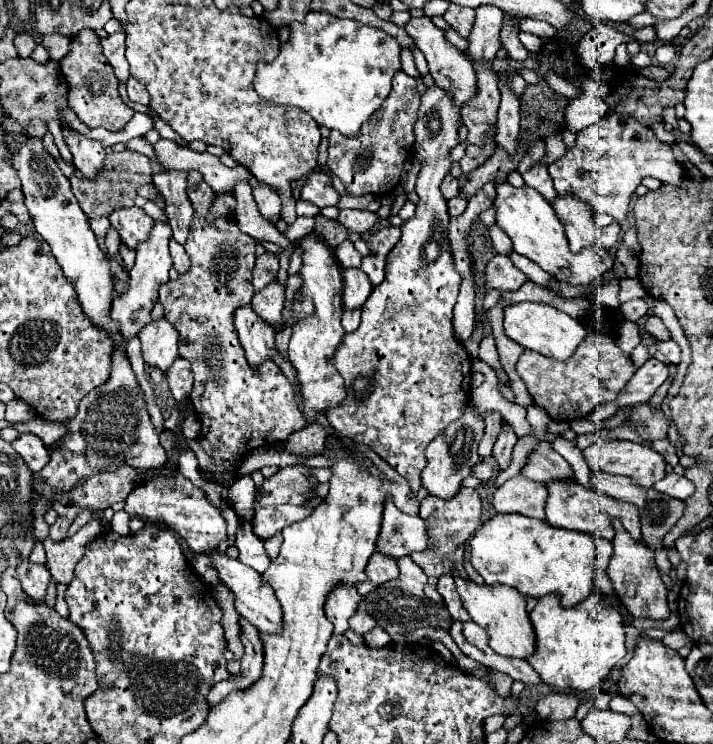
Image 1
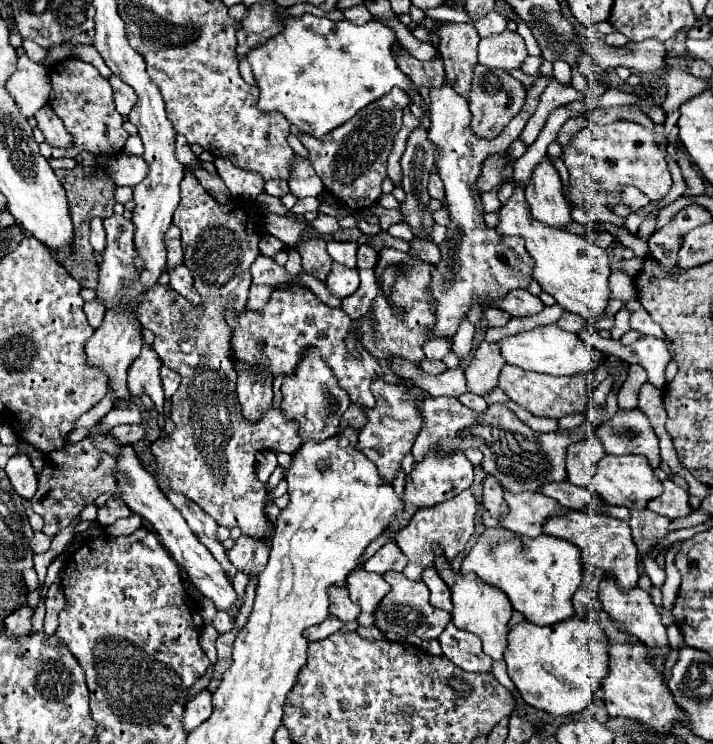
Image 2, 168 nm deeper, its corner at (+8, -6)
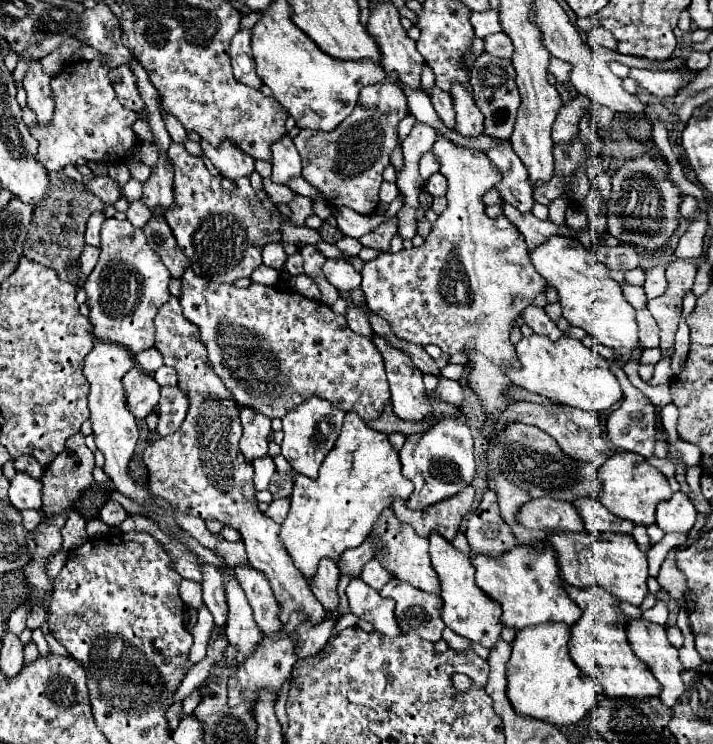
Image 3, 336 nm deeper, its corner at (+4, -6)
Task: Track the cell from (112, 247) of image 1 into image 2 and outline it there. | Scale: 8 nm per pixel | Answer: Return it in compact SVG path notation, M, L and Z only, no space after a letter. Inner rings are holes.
M95 218L91 220L91 238L89 238L91 246L95 252L103 252L105 246L105 232L103 232L103 220Z

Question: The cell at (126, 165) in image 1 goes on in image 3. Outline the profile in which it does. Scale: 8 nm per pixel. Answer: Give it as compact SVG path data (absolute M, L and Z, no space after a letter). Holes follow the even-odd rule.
M49 172L49 180L51 180L51 194L47 200L43 200L35 208L33 224L29 228L23 254L33 262L53 268L61 280L75 284L79 282L79 276L81 276L79 252L85 246L85 240L83 240L85 224L93 212L103 212L105 204L93 192L87 192L87 188L67 178L63 172ZM75 246L79 246L77 252L71 250Z

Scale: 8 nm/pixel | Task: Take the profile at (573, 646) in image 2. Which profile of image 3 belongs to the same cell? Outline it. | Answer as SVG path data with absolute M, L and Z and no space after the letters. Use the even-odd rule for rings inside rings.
M541 624L527 626L517 632L513 640L513 654L507 662L507 696L523 716L533 716L557 726L569 726L579 722L601 694L599 684L579 670L569 656L571 628L567 624Z

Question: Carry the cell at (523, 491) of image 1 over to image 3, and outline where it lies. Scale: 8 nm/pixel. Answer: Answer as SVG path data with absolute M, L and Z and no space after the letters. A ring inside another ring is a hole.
M549 496L531 498L527 504L523 504L523 508L519 508L519 516L515 516L515 520L519 520L519 524L523 524L527 530L585 530L583 518L571 504Z

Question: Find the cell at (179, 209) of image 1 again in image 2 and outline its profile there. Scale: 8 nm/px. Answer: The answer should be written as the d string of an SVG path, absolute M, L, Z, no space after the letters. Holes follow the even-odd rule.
M171 226L165 232L165 250L167 250L165 270L173 270L175 266L183 264L183 248L181 248L181 232L179 232L179 228Z

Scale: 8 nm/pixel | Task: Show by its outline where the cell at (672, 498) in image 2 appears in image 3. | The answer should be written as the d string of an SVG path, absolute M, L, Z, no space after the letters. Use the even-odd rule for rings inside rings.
M681 490L671 496L671 500L657 504L657 526L663 532L689 532L695 524L697 512L687 494Z

